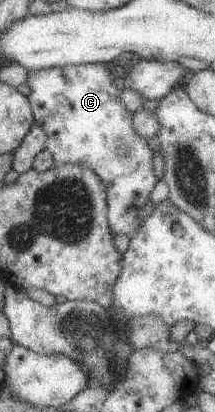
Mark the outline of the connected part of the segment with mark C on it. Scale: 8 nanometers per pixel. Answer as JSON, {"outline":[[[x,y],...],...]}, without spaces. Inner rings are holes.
{"outline":[[[92,63],[92,64],[69,64],[61,67],[50,67],[47,69],[38,69],[38,70],[27,70],[26,82],[29,86],[29,93],[27,93],[27,101],[29,102],[29,107],[33,113],[34,124],[41,126],[43,128],[45,139],[44,139],[44,148],[49,151],[52,155],[53,161],[55,164],[78,164],[79,167],[86,167],[90,169],[102,182],[105,188],[106,193],[106,208],[107,208],[107,221],[109,229],[112,231],[113,235],[126,235],[128,239],[139,229],[143,218],[139,217],[139,209],[145,205],[149,193],[153,189],[155,183],[157,183],[157,177],[153,174],[153,151],[149,149],[147,140],[149,138],[140,136],[138,133],[135,133],[135,130],[132,126],[132,113],[130,113],[121,101],[119,100],[119,95],[121,91],[117,90],[115,84],[113,84],[113,78],[119,69],[107,69],[105,68],[104,63]]]}

